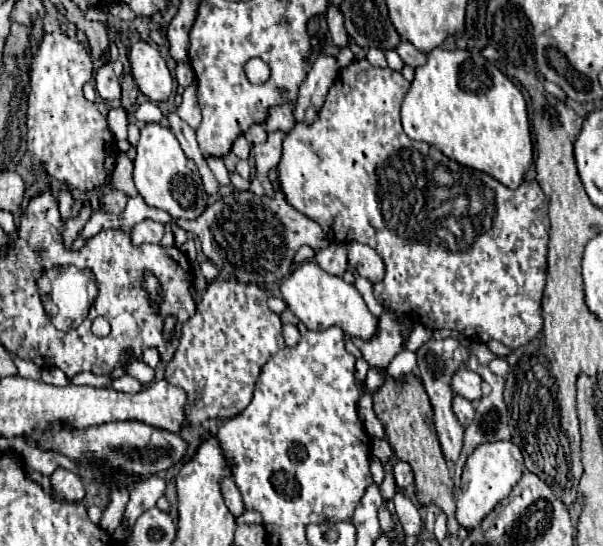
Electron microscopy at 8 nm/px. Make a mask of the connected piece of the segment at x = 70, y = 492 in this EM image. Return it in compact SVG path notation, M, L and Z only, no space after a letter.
M58 468L52 476L54 496L62 502L80 502L84 498L84 482L66 468Z

